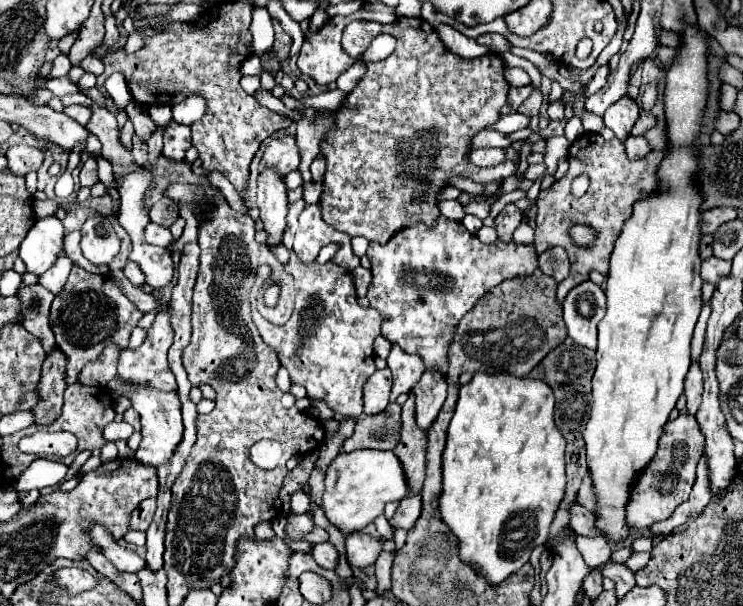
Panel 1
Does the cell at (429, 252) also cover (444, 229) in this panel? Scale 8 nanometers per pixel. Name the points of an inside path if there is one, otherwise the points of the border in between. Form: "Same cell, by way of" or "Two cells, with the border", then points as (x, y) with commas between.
Same cell, by way of (436, 238)

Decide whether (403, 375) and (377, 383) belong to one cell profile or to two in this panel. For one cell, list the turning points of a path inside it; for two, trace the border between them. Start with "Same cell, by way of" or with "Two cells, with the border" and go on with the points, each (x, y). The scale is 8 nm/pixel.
Two cells, with the border (387, 367), (391, 370), (393, 378), (393, 386), (391, 389), (389, 403)

